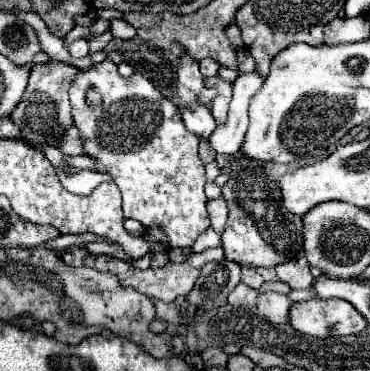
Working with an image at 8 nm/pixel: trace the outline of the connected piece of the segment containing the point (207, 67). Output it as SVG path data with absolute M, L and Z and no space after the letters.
M203 58L199 62L199 66L201 66L201 74L203 76L217 76L217 72L221 68L221 64L217 60L211 60L211 58Z

